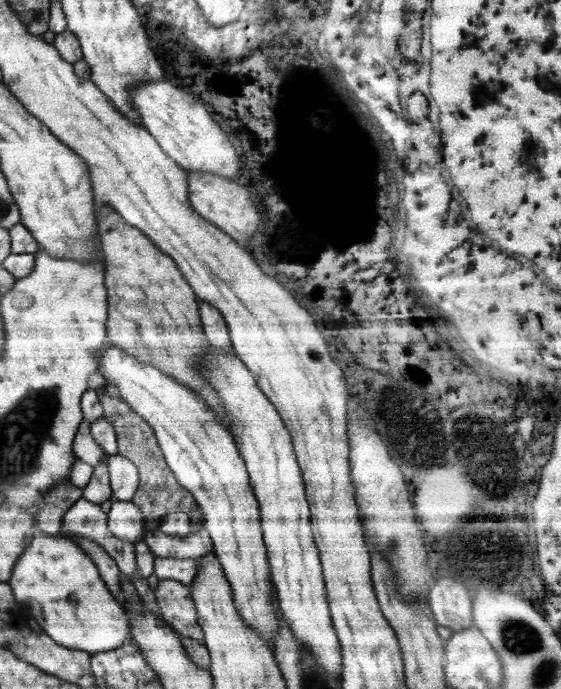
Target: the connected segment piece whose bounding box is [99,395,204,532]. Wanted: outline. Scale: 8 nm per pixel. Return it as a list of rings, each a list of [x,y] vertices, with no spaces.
[[[103,395],[99,400],[104,412],[103,417],[114,426],[114,431],[116,431],[117,453],[132,461],[138,469],[139,486],[130,502],[142,511],[144,518],[150,518],[150,520],[144,520],[146,531],[160,526],[158,518],[178,511],[188,513],[190,510],[198,510],[204,519],[204,513],[194,497],[180,486],[171,468],[167,465],[153,428],[119,397]]]

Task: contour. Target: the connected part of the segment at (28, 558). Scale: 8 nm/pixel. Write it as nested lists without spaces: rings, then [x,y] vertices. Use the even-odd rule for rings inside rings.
[[[39,534],[40,536],[34,536],[32,544],[28,544],[18,557],[7,581],[12,587],[14,598],[21,606],[22,616],[35,618],[54,642],[71,649],[89,653],[110,651],[130,641],[130,617],[119,598],[113,596],[100,578],[96,563],[69,536]]]

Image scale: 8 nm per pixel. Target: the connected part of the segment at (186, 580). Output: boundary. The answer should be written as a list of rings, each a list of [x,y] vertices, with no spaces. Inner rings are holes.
[[[200,557],[178,559],[178,558],[154,558],[154,575],[159,580],[177,580],[190,587],[192,580],[196,578],[200,568]]]

